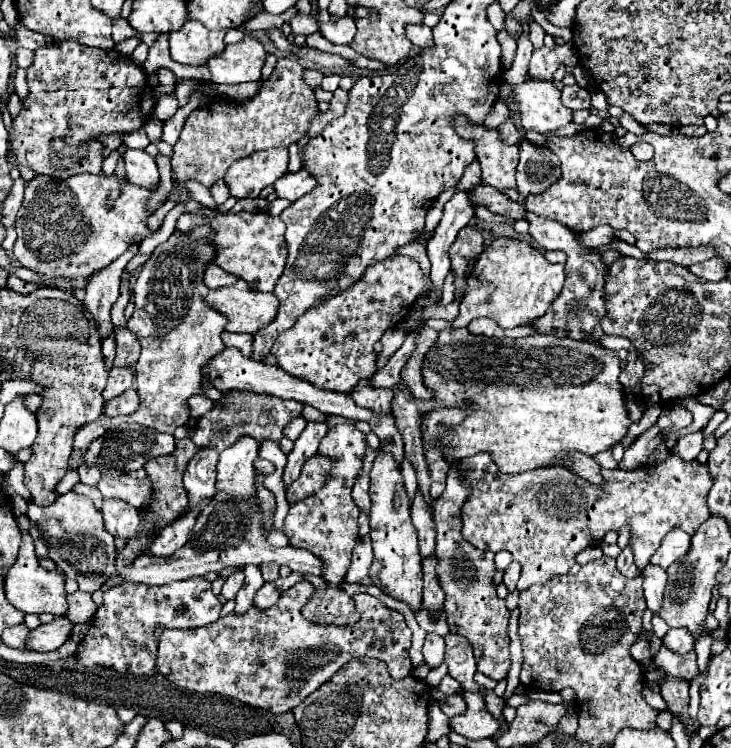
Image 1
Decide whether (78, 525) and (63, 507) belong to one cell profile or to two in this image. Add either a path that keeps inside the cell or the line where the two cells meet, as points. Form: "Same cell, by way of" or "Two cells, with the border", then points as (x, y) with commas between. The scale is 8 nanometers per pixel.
Same cell, by way of (68, 518)

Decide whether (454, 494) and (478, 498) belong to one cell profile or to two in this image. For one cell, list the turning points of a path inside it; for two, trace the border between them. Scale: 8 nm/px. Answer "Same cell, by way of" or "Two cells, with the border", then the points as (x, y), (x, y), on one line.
Two cells, with the border (453, 467), (457, 469), (457, 473), (460, 473), (461, 479), (465, 481), (465, 485), (469, 485), (468, 498), (465, 499), (461, 507), (461, 523)

